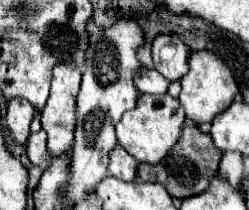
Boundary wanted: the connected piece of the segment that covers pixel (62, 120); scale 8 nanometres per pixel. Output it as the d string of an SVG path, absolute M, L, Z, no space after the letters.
M55 65L51 95L41 111L43 131L47 133L49 157L61 157L71 151L75 131L75 97L81 73L73 65Z

